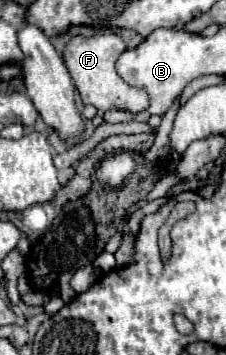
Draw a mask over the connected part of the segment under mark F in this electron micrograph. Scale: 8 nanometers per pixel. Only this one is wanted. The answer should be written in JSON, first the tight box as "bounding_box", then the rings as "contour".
{"bounding_box":[62,32,148,110],"contour":[[[104,32],[96,36],[74,36],[66,44],[62,56],[66,62],[66,68],[80,92],[80,98],[84,104],[92,104],[98,110],[110,110],[110,108],[126,108],[126,110],[144,110],[148,106],[148,98],[144,90],[128,86],[116,72],[114,64],[118,56],[128,48],[128,42],[116,34],[116,32]]]}

